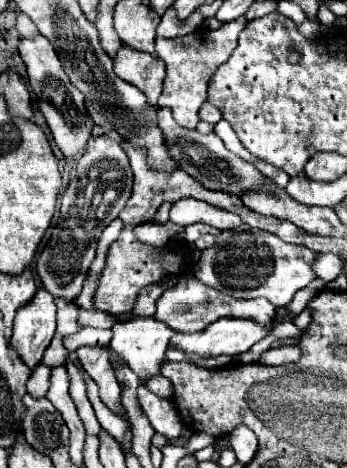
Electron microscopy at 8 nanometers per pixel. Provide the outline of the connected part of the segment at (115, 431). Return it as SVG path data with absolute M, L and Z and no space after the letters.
M85 378L87 382L87 392L89 392L89 400L94 408L97 420L101 427L108 431L117 442L122 446L124 442L124 434L127 429L127 422L118 416L115 416L101 401L99 396L99 388L97 388L97 382L93 378Z

